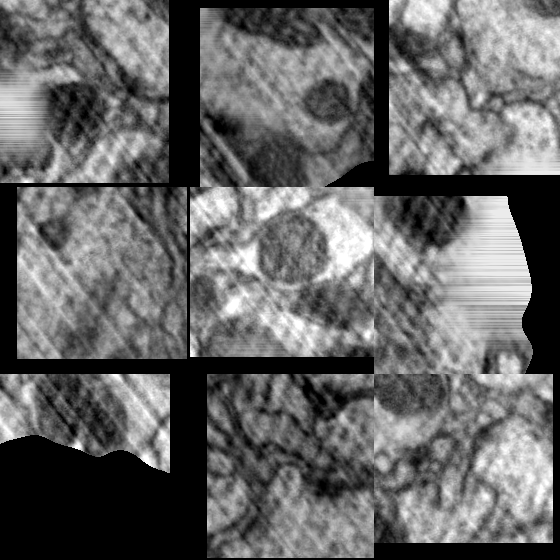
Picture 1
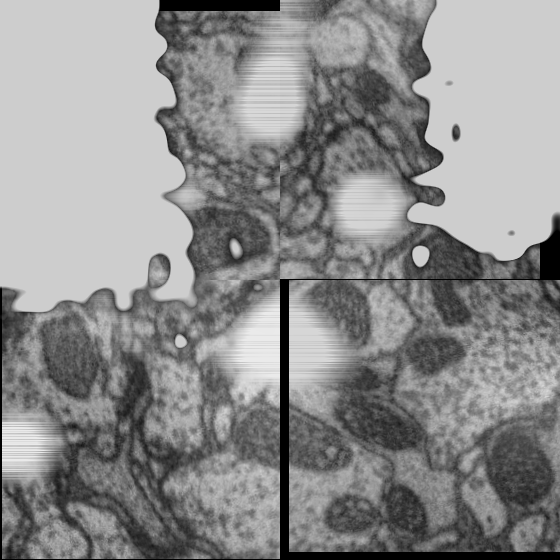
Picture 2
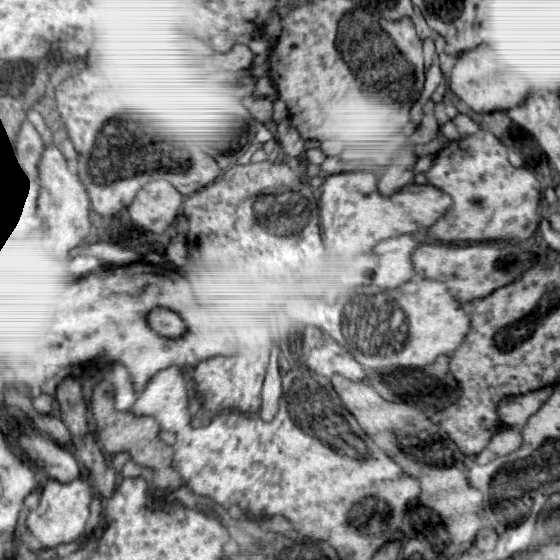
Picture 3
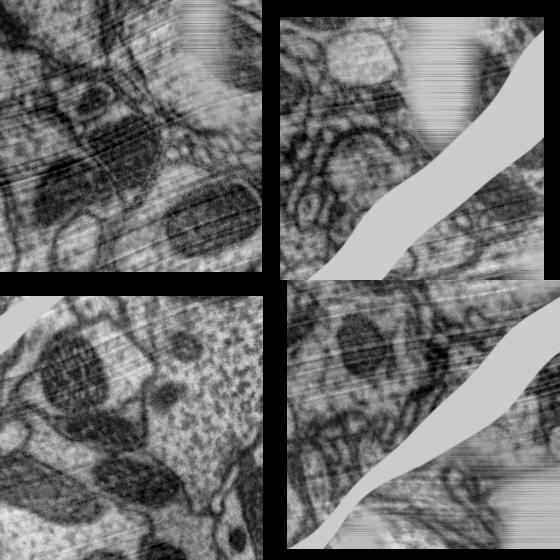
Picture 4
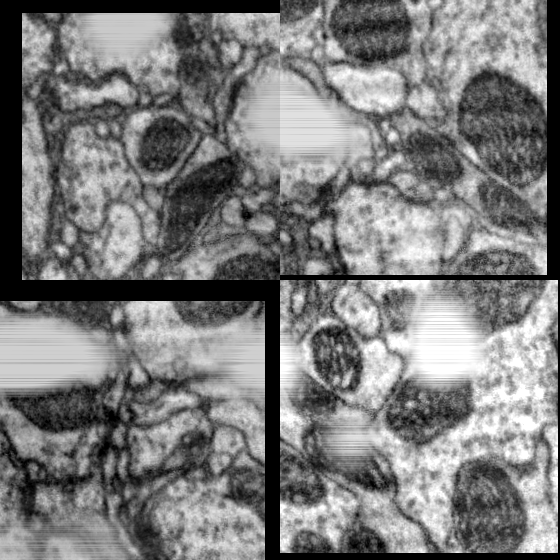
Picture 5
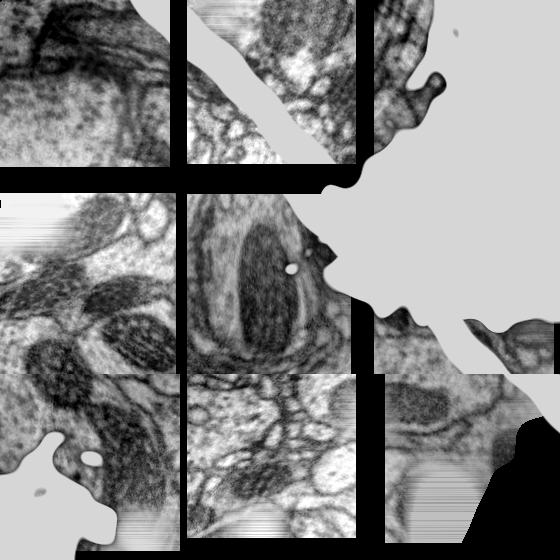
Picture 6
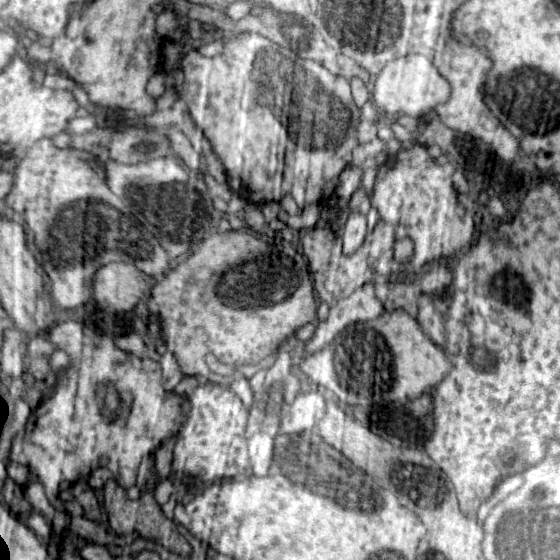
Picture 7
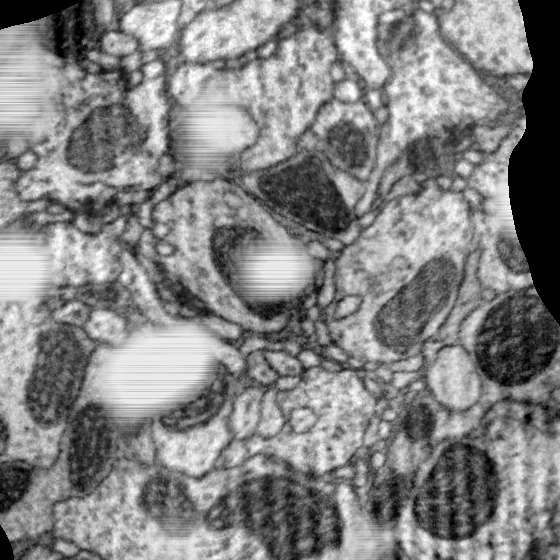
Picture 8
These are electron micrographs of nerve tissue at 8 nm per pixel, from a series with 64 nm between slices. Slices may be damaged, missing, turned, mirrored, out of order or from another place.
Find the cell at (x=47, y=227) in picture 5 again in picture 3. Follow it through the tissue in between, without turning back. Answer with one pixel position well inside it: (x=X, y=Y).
(x=64, y=207)

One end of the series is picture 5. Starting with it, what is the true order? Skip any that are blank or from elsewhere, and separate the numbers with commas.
5, 6, 8, 2, 4, 7, 1, 3

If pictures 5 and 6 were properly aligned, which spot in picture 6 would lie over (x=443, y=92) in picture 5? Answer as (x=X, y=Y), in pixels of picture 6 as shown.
(x=305, y=512)

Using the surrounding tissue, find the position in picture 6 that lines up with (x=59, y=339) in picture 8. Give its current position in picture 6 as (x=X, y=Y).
(x=110, y=208)

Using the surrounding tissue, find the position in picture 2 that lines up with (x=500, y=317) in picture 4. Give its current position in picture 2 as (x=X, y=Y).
(x=188, y=315)

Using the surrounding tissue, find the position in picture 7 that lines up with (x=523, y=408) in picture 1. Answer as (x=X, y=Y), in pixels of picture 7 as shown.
(x=429, y=134)

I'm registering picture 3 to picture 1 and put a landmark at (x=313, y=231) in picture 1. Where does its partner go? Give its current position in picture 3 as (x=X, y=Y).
(x=396, y=314)

